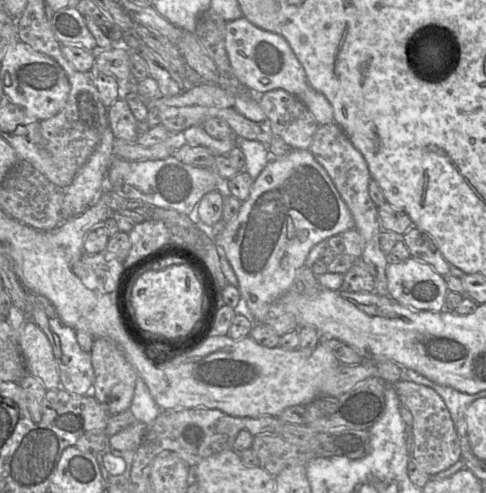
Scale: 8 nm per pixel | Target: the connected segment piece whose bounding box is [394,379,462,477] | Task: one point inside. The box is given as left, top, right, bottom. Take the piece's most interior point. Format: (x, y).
(435, 445)

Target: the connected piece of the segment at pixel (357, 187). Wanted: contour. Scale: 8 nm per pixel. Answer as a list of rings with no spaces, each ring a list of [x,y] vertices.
[[[336,122],[319,125],[313,136],[310,152],[315,160],[326,170],[340,196],[350,210],[355,229],[363,238],[363,253],[360,261],[367,267],[374,279],[374,291],[378,295],[388,297],[386,268],[387,255],[380,247],[379,237],[382,229],[377,206],[370,198],[368,185],[371,179],[368,165],[361,152],[354,146],[347,133]]]

